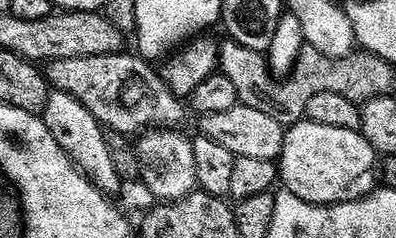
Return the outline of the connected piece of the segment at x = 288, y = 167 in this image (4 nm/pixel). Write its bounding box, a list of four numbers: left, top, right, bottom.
[276,121,376,207]

